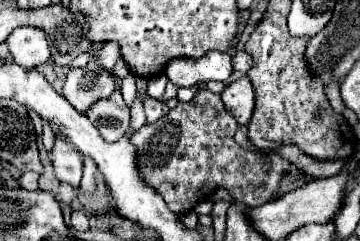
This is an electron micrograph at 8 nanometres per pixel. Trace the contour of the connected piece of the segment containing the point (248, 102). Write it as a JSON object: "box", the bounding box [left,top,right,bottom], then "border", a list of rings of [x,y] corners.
{"box":[222,76,254,124],"border":[[[248,76],[226,86],[222,92],[222,100],[226,110],[236,118],[238,124],[248,124],[254,112],[254,88]]]}

